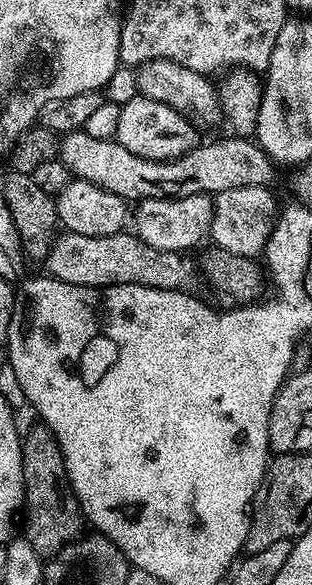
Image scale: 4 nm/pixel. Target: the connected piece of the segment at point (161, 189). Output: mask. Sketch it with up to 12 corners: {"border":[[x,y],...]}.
{"border":[[72,131],[58,158],[125,201],[268,187],[273,160],[248,137],[177,159]]}

